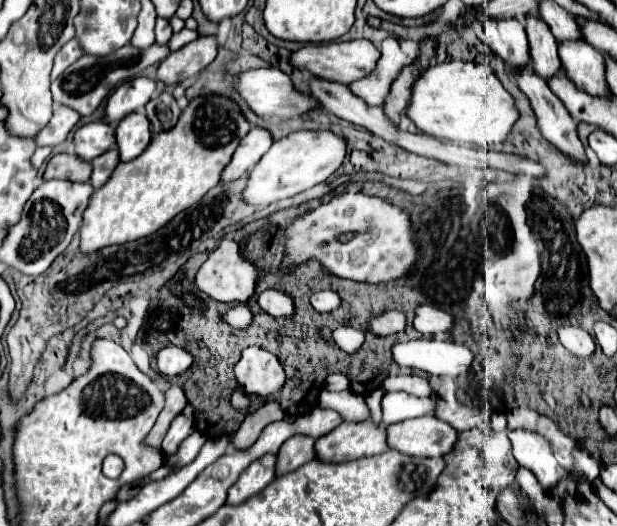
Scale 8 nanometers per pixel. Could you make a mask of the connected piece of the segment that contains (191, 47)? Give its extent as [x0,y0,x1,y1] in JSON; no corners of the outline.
[156,37,218,85]

